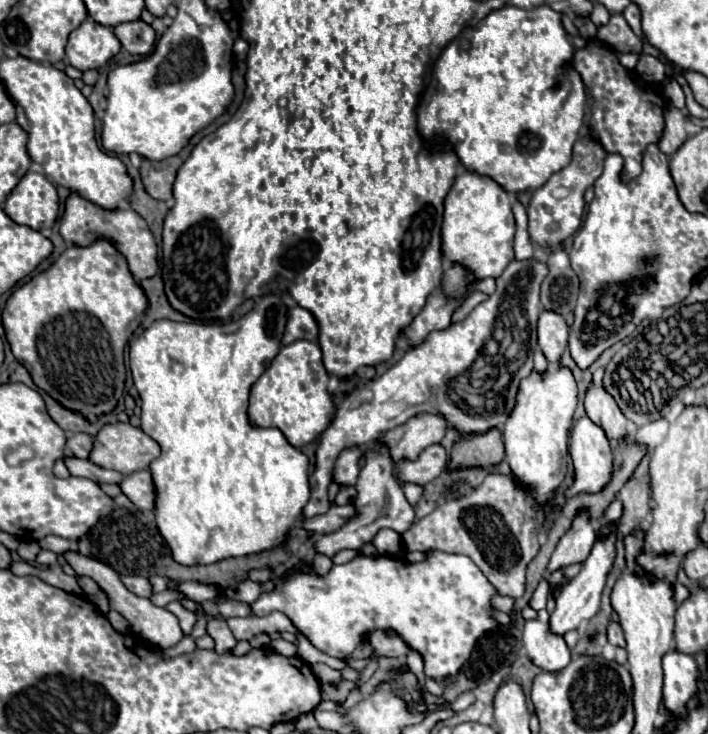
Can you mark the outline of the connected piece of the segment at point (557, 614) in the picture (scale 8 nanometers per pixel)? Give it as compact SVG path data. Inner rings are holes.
M615 533L609 535L607 539L595 541L591 555L587 557L587 561L583 563L583 569L579 571L577 577L573 577L561 591L559 599L557 599L557 607L551 613L551 631L565 635L569 629L583 629L587 625L587 621L599 611L599 599L601 599L601 591L605 585L605 577L613 567L613 557L615 557Z

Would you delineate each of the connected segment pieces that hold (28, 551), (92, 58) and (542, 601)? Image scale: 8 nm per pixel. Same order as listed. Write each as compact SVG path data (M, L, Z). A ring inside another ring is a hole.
M22 540L18 546L17 553L25 561L34 563L40 547L36 541Z
M87 17L69 35L67 59L79 71L99 69L113 55L117 55L119 49L121 49L121 43L115 37L113 29L99 25L97 21L91 21L91 17Z
M543 577L543 581L539 581L537 589L535 589L533 595L531 595L529 607L535 609L535 611L545 609L545 605L547 605L547 597L549 597L549 589L551 589L551 587L549 587L549 581L547 581L547 577Z

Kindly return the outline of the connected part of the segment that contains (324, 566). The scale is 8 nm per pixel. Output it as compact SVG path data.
M315 553L313 555L313 569L319 573L319 575L325 575L327 573L327 569L331 569L331 559L327 557L327 555L323 555L323 553Z

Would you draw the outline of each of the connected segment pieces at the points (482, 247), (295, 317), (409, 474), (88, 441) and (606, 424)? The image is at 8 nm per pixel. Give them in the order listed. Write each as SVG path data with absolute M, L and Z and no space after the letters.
M461 169L451 191L445 197L443 215L443 257L447 263L459 261L477 277L499 277L515 259L513 255L515 217L511 213L509 193L491 177Z
M293 307L289 309L289 319L287 319L287 329L283 335L283 343L289 345L297 339L307 339L307 341L317 341L319 335L319 325L317 319L313 317L311 311L303 307Z
M431 445L419 453L415 461L401 459L395 465L397 479L403 483L415 483L415 485L427 485L433 481L445 467L445 449L441 445Z
M77 433L67 439L67 449L71 449L71 453L79 459L89 459L89 453L93 449L93 437L85 433Z
M589 385L585 393L585 413L597 423L603 425L607 437L619 439L623 433L627 433L627 417L617 407L611 393L601 385Z

